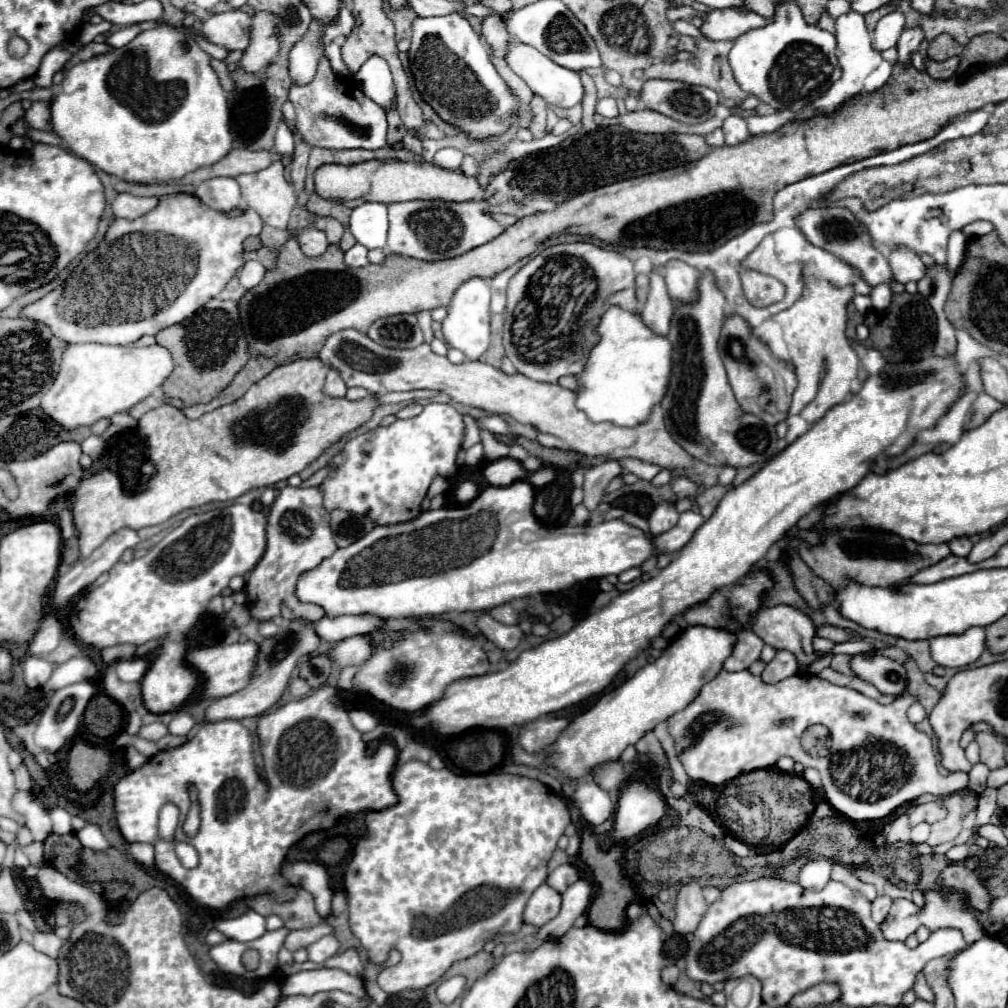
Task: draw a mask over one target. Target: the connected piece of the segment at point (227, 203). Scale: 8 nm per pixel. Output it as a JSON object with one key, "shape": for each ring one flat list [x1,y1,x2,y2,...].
{"shape":[[211,178,197,186,195,194,215,210,233,210,243,204,235,178]]}

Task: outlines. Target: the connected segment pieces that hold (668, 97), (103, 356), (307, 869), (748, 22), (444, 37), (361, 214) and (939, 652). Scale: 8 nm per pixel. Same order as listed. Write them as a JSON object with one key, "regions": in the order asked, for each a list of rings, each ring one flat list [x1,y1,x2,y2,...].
{"regions":[[[647,80,639,92,647,110,685,124,701,124,715,114,717,92,673,80]],[[73,344,63,350,61,370,51,390,41,400,41,408,67,430,91,426,101,418,127,412,149,394,153,394,173,372,173,356,167,348,153,346,107,346]],[[293,862,287,864,285,874,291,882,301,882,301,886,313,894,313,898,317,900,317,914,321,918,327,918,331,910,333,890,329,886,329,876,325,868,317,862]],[[723,8,723,10,711,10,699,30,707,40,733,40,737,38,737,34,743,34,745,30,765,26,765,22,767,20,759,14]],[[461,14,417,18,413,22,413,38,407,54,421,98,441,116,441,120,469,134,471,140,483,142,501,136,519,122,519,98,511,96,509,86,491,62,489,48,481,44,481,38]],[[363,202,353,208,349,230,365,248,385,248,387,244,387,206,379,202]],[[973,628,959,636,931,638,933,660,941,666,961,668,973,664,985,652,985,628]]]}

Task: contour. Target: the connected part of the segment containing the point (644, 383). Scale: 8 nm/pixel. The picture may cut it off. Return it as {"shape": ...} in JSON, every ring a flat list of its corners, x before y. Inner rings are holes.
{"shape":[[609,306,601,314,599,324,595,326,595,334,599,336,599,342,591,348,585,368,577,374,581,388,575,390,575,406,585,412,585,416,595,424,611,422,619,428,635,428,651,416,653,408,661,404,667,394,673,372,673,344,667,336,659,336,647,328,639,314,623,310,619,306]]}

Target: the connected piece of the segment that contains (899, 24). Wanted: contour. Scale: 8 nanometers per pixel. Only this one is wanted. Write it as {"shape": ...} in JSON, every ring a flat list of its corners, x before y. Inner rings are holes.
{"shape":[[895,10,895,12,889,12,887,16,883,16,873,32,873,48,875,50,887,50,887,48,893,48,901,36,905,28,905,16,903,12]]}

